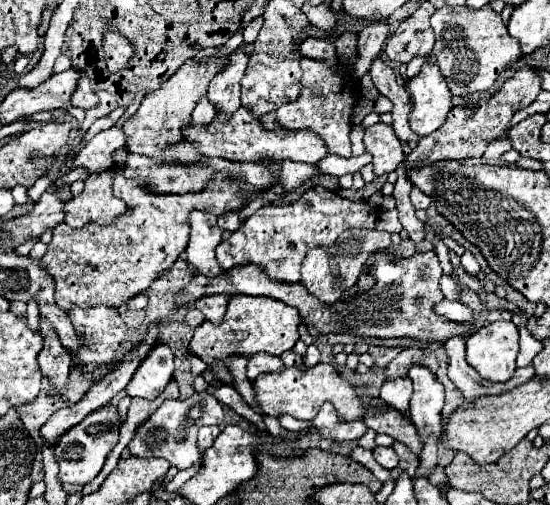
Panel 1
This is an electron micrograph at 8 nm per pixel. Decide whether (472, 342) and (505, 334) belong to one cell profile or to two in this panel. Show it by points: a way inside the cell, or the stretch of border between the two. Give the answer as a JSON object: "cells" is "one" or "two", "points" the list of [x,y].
{"cells":"one","points":[[489,344]]}

